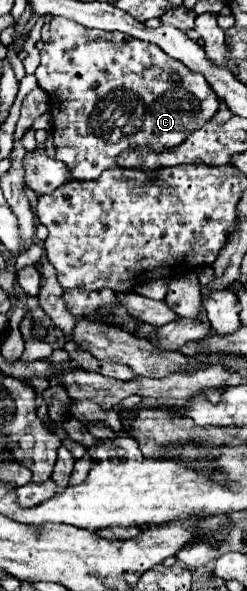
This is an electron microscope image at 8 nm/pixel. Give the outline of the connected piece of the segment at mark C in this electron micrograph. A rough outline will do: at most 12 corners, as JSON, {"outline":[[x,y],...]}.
{"outline":[[50,21],[36,79],[78,181],[220,105],[124,33]]}

